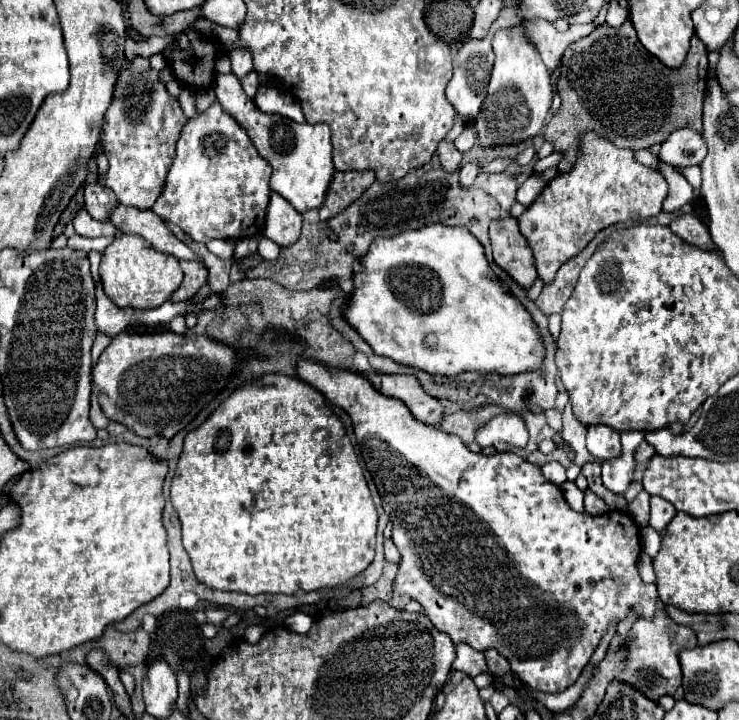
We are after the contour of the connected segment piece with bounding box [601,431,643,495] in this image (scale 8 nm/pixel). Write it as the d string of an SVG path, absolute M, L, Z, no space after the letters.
M625 431L621 433L621 455L607 459L601 463L601 479L603 485L615 493L615 495L625 495L627 487L633 481L635 475L635 451L639 447L639 443L643 441L643 433L641 431Z

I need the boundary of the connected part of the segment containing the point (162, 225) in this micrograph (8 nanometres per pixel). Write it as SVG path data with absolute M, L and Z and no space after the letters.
M117 205L117 209L111 213L111 221L121 233L143 237L155 251L175 255L177 259L201 261L201 257L197 257L181 239L177 239L167 223L161 221L161 217L157 217L153 211Z

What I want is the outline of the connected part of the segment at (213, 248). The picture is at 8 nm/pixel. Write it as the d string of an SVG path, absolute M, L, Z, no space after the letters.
M214 239L207 243L208 250L223 260L231 260L235 242L229 239Z

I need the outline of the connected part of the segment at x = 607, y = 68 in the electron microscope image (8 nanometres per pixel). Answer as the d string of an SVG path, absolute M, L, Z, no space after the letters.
M629 19L617 29L599 25L591 35L569 45L559 69L557 91L561 107L545 129L545 139L555 143L555 151L563 151L563 161L557 169L561 173L573 169L579 157L581 135L589 131L615 147L631 151L663 143L681 127L691 127L701 133L701 109L707 89L705 65L707 49L693 37L683 65L677 69L667 67L639 43Z

